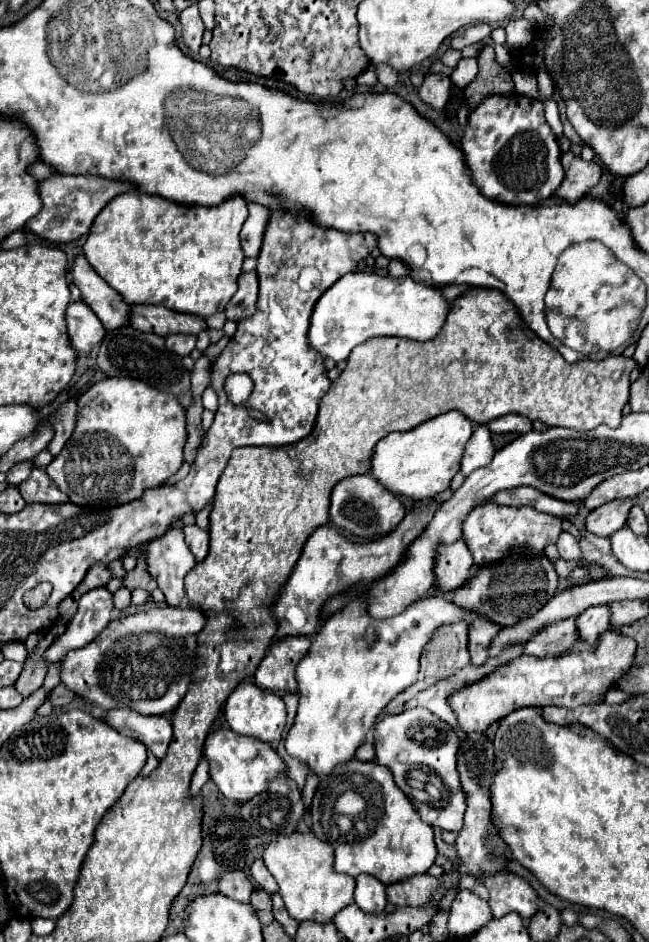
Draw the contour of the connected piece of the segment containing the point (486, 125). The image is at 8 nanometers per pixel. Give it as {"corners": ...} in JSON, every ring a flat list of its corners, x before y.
{"corners":[[489,95,467,117,467,127,461,139,465,163,471,171,473,185,487,197,505,205,535,205,557,191,565,171,561,165,559,141,543,115,543,103,525,95]]}

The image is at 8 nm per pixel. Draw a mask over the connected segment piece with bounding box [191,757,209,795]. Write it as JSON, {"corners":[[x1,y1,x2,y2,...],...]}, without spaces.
{"corners":[[203,757,203,761,197,765,197,769,195,769,195,775,193,775,193,781,191,781,191,793,195,795,195,793,199,793,201,791,201,787,203,787,203,783,209,779,209,763,207,763,207,759]]}

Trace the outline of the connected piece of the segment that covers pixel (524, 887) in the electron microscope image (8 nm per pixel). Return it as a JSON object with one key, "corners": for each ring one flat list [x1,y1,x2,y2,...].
{"corners":[[499,873,489,879,481,879,489,889,489,905,493,909,493,917,503,917,507,913,519,913,523,919,531,919,539,909,539,895,535,889,519,875]]}

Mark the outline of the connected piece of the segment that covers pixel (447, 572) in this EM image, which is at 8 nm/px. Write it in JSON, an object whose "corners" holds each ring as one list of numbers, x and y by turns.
{"corners":[[457,541,451,545,441,545,437,549,437,559,435,559,435,589,441,593,451,593,461,589,465,583,471,579,475,563,471,557,469,547,465,541]]}

